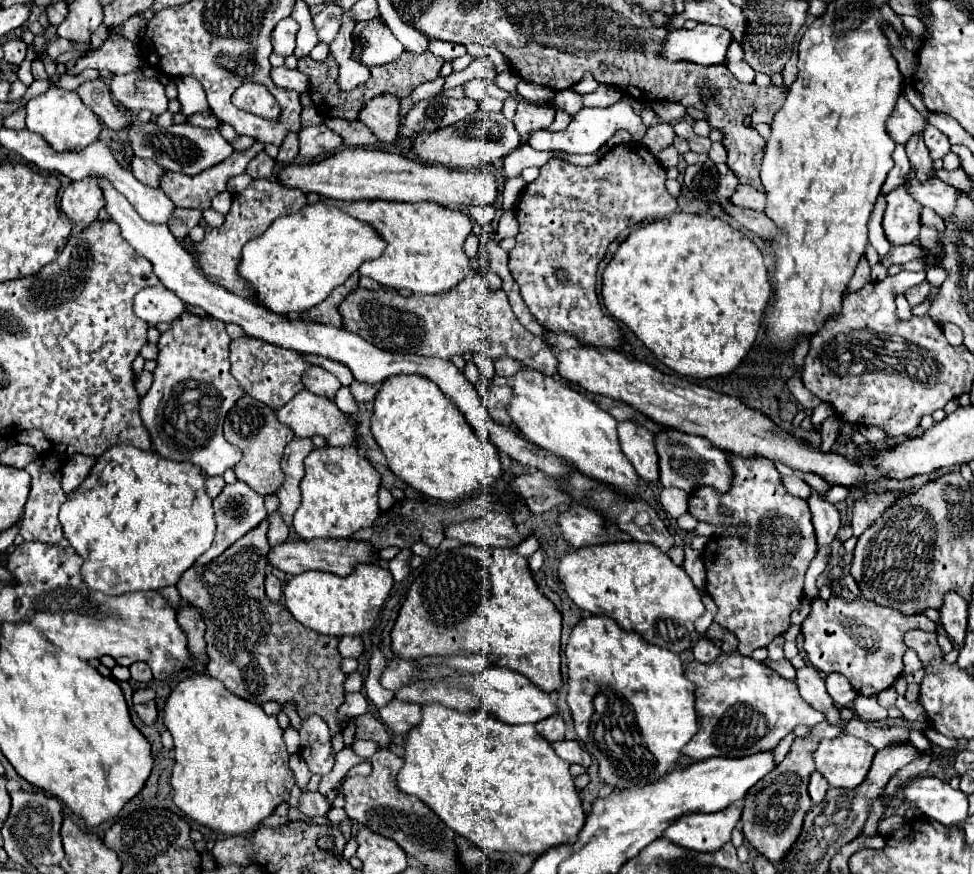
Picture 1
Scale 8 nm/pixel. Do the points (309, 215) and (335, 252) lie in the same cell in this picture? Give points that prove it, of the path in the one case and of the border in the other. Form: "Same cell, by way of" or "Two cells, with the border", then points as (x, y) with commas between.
Same cell, by way of (327, 239), (334, 242)

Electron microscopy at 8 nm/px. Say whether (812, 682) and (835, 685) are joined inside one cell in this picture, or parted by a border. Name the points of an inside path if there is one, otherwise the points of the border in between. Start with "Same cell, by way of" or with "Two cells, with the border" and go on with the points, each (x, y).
Two cells, with the border (824, 676), (826, 692), (828, 692), (830, 698), (832, 698), (835, 707), (838, 707), (840, 709)

